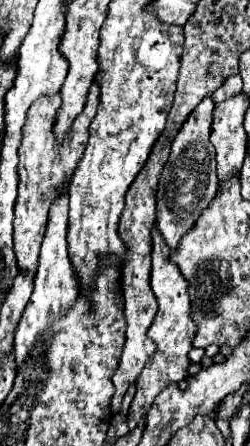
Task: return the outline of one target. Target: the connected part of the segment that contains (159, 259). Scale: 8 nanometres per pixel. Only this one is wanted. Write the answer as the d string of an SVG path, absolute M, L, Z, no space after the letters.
M153 224L153 232L151 232L151 240L153 240L153 250L151 250L151 260L153 260L153 268L151 268L151 288L153 288L153 294L157 298L157 304L159 304L159 310L155 314L155 320L147 332L147 336L155 342L157 346L157 352L149 358L149 364L145 364L141 376L136 381L136 392L133 402L131 402L131 408L129 408L129 416L127 416L127 422L129 422L129 430L133 430L139 422L141 416L145 416L155 400L155 396L167 388L169 384L173 382L179 382L179 384L185 384L185 378L189 376L187 374L187 366L191 364L189 358L187 358L187 352L191 350L191 342L193 342L193 336L197 332L197 326L193 324L191 320L191 300L189 300L189 284L187 280L183 278L183 274L179 272L179 268L169 260L169 254L171 254L171 248L161 240L161 234L157 232L157 226Z

